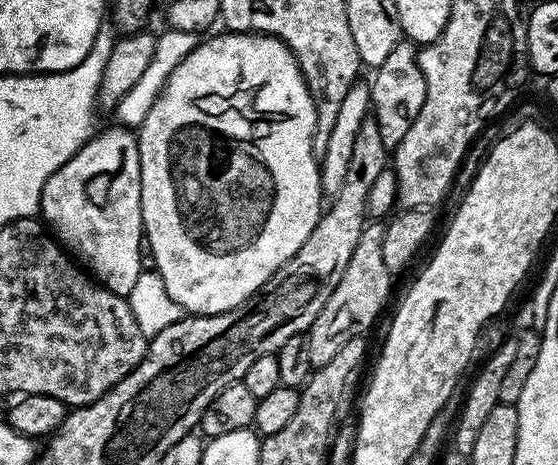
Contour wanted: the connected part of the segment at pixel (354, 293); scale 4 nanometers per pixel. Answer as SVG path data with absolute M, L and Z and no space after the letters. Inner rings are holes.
M372 223L365 227L362 238L358 238L358 246L354 246L354 254L350 254L350 262L346 262L346 270L342 270L338 286L334 286L334 294L326 298L322 314L314 318L311 328L306 333L310 342L310 362L313 369L327 369L329 362L341 355L345 351L343 348L355 336L362 335L379 318L380 311L392 292L394 276L386 270L386 262L382 262L384 224Z

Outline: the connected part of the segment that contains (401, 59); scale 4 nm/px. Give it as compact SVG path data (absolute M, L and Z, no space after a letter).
M407 38L401 39L400 44L394 46L394 50L390 50L386 62L382 62L382 66L375 69L373 76L376 77L370 80L372 94L370 112L378 122L378 130L382 133L382 142L386 142L389 150L394 150L402 142L402 138L406 138L406 130L410 130L414 118L418 118L418 110L422 110L422 102L426 102L426 78L418 66L417 51L417 45L413 44L411 40Z

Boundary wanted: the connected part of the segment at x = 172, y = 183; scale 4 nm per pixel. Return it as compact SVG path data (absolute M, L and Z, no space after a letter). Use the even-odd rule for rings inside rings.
M225 31L223 35L216 36L213 40L201 39L193 52L186 54L186 58L178 62L178 66L164 83L160 97L154 102L154 106L150 106L150 114L146 114L143 124L138 128L142 222L146 243L154 254L155 271L160 273L162 282L166 282L170 298L174 298L174 302L178 302L185 313L194 316L222 314L246 303L275 277L277 270L286 261L298 254L302 242L310 238L310 230L314 230L322 215L318 156L312 147L316 133L316 107L308 93L308 84L300 72L299 62L277 36L229 31Z

